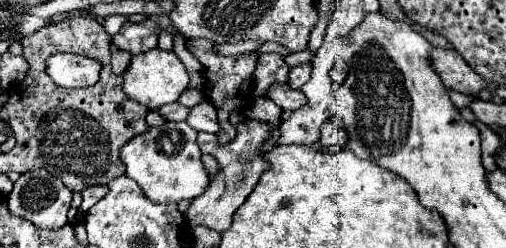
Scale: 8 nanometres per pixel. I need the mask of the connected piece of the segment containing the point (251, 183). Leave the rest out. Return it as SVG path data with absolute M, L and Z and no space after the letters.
M247 122L247 124L239 124L237 126L237 138L227 144L227 146L219 146L215 140L215 134L207 134L207 132L197 132L197 144L201 148L201 152L209 152L217 158L219 162L219 172L217 176L211 180L211 184L207 186L207 190L197 196L189 210L185 212L185 220L189 226L207 226L213 228L217 232L223 232L225 228L231 226L231 218L235 214L235 210L245 202L245 198L251 194L251 190L255 188L261 172L267 170L267 162L261 158L261 144L271 136L271 128L263 122Z

